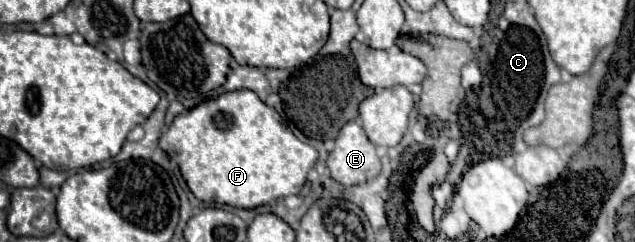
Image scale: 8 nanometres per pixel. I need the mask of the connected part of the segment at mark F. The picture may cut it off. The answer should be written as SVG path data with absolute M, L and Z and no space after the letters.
M230 91L216 99L208 99L194 109L180 113L168 131L160 137L160 147L170 155L172 161L180 167L184 181L196 199L206 203L220 203L242 209L256 209L270 201L298 195L302 185L306 183L308 171L314 167L318 159L318 151L306 143L302 143L282 121L282 117L260 101L254 91Z

